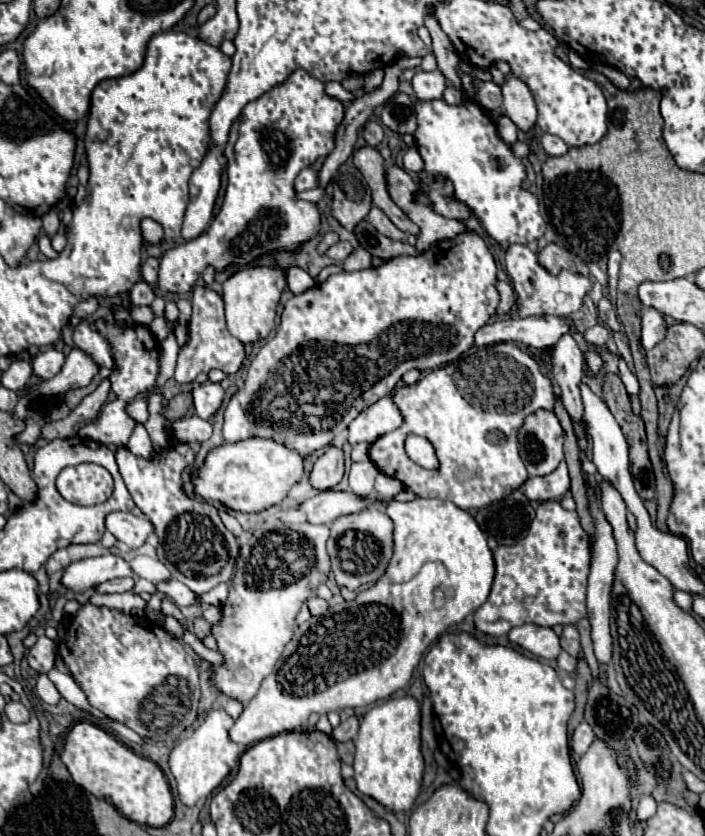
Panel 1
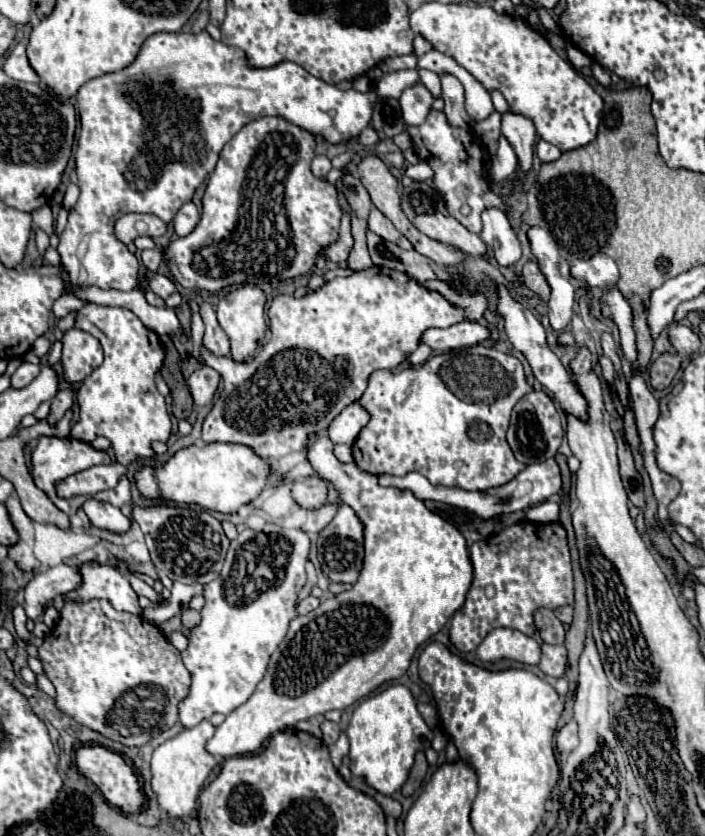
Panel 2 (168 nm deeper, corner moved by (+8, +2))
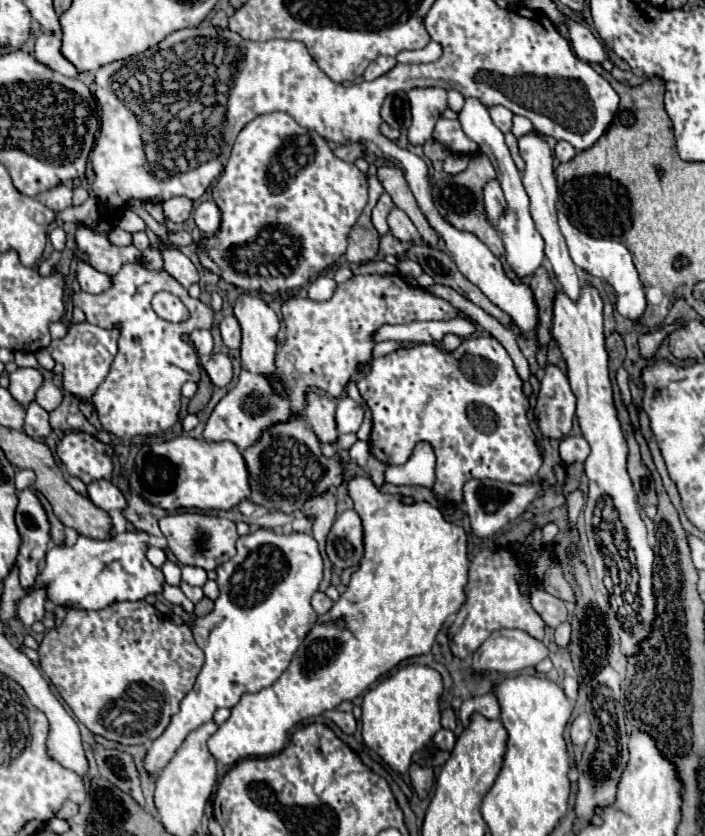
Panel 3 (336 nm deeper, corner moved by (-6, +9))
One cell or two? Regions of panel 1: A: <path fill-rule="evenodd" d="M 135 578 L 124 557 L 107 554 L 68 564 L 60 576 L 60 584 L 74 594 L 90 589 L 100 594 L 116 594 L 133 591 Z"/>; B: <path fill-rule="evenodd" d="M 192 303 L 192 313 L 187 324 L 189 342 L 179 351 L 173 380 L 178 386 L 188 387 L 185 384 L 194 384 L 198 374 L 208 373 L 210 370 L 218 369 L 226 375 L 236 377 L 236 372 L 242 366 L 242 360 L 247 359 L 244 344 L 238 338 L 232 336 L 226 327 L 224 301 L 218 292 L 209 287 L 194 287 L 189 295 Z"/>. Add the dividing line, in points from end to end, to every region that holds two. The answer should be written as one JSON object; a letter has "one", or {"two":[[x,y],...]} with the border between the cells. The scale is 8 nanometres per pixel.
{"A":{"two":[[133,576],[115,577],[104,581],[94,588]]},"B":"one"}

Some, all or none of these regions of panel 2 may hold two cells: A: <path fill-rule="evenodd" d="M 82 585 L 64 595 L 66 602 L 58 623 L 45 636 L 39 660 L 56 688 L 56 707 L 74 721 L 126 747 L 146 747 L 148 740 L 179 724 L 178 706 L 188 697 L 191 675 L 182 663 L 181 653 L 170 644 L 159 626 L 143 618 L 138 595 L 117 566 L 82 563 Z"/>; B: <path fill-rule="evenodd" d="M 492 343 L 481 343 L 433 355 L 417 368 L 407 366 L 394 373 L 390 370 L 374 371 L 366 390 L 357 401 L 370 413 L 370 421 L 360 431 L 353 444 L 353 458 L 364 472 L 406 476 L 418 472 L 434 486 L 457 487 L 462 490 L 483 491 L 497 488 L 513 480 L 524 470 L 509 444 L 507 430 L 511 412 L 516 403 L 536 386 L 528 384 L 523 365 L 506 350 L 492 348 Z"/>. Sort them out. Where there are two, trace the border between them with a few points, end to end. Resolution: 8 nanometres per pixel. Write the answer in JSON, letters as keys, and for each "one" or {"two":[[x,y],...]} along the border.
{"A":{"two":[[66,600],[80,601],[104,598],[118,610],[140,615]]},"B":"one"}

